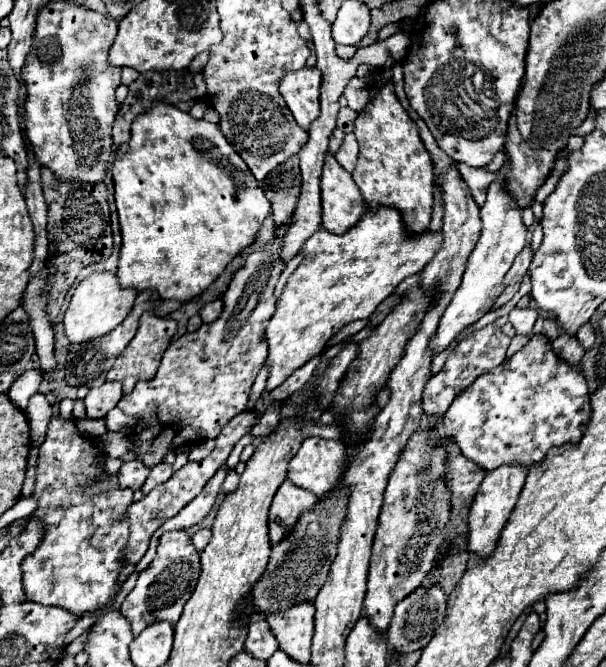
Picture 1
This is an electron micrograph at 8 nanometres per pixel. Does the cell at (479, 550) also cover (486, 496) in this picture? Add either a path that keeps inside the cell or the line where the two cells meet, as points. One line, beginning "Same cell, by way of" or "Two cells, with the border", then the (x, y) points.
Same cell, by way of (491, 529)

